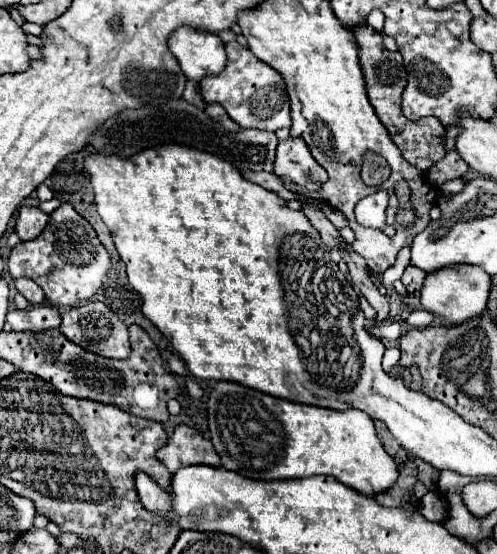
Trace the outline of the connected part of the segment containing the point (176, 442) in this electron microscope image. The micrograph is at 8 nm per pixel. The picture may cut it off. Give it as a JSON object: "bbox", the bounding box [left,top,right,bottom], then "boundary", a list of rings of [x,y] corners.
{"bbox":[157,424,221,474],"boundary":[[[179,424],[173,432],[173,436],[167,440],[165,446],[159,448],[157,458],[167,466],[167,470],[173,474],[181,466],[189,464],[209,464],[209,466],[221,466],[219,454],[215,452],[213,444],[205,440],[195,428],[187,424]]]}

